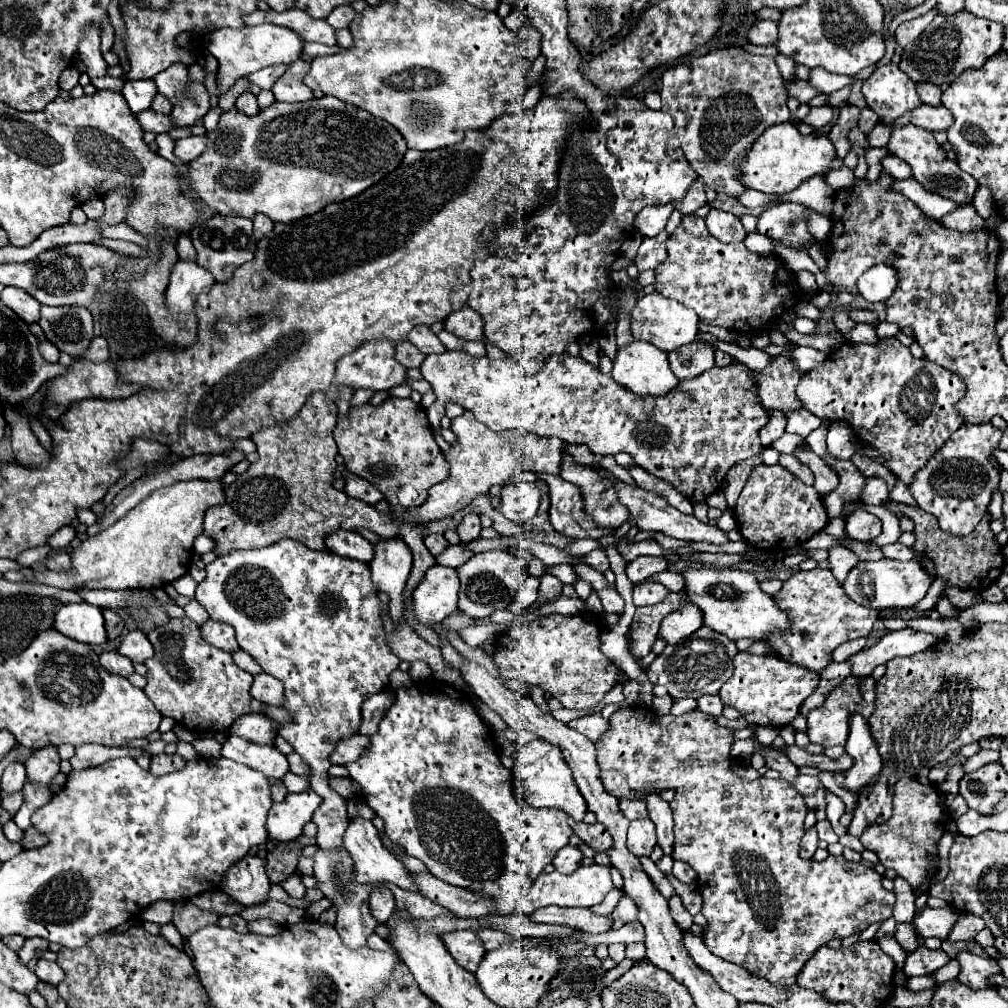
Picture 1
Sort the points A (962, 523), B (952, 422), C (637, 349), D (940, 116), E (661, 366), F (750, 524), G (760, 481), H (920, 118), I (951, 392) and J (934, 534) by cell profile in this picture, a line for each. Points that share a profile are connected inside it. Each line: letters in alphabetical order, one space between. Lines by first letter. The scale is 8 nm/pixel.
A
B I
C E
D H
F G
J

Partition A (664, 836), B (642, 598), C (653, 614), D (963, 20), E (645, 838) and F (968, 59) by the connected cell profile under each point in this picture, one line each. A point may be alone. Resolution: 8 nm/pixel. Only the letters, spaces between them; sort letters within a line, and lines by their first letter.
A
B
C
D F
E

